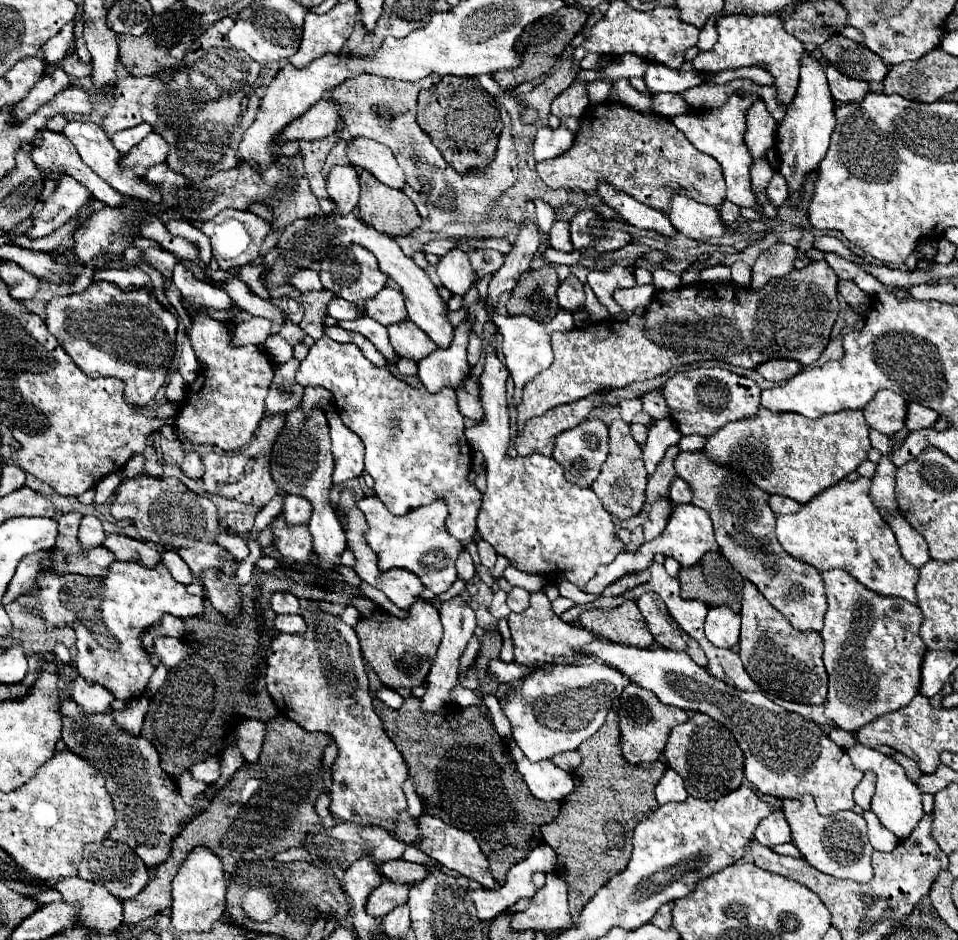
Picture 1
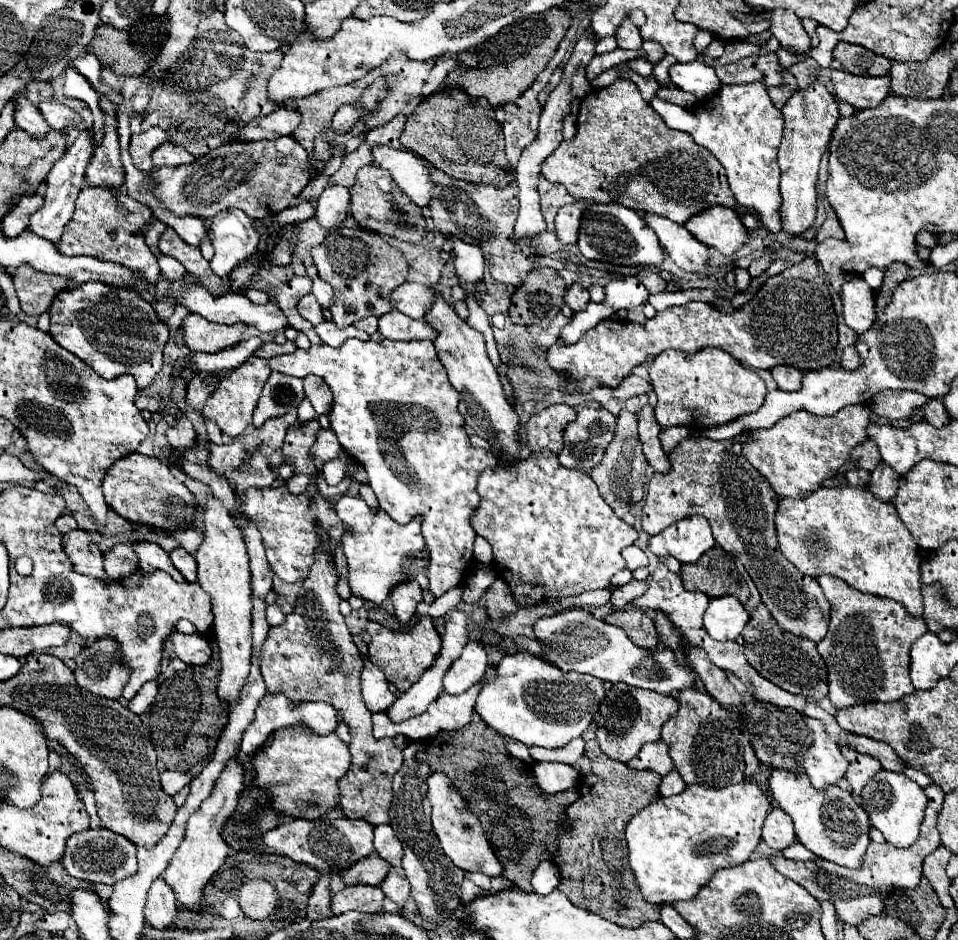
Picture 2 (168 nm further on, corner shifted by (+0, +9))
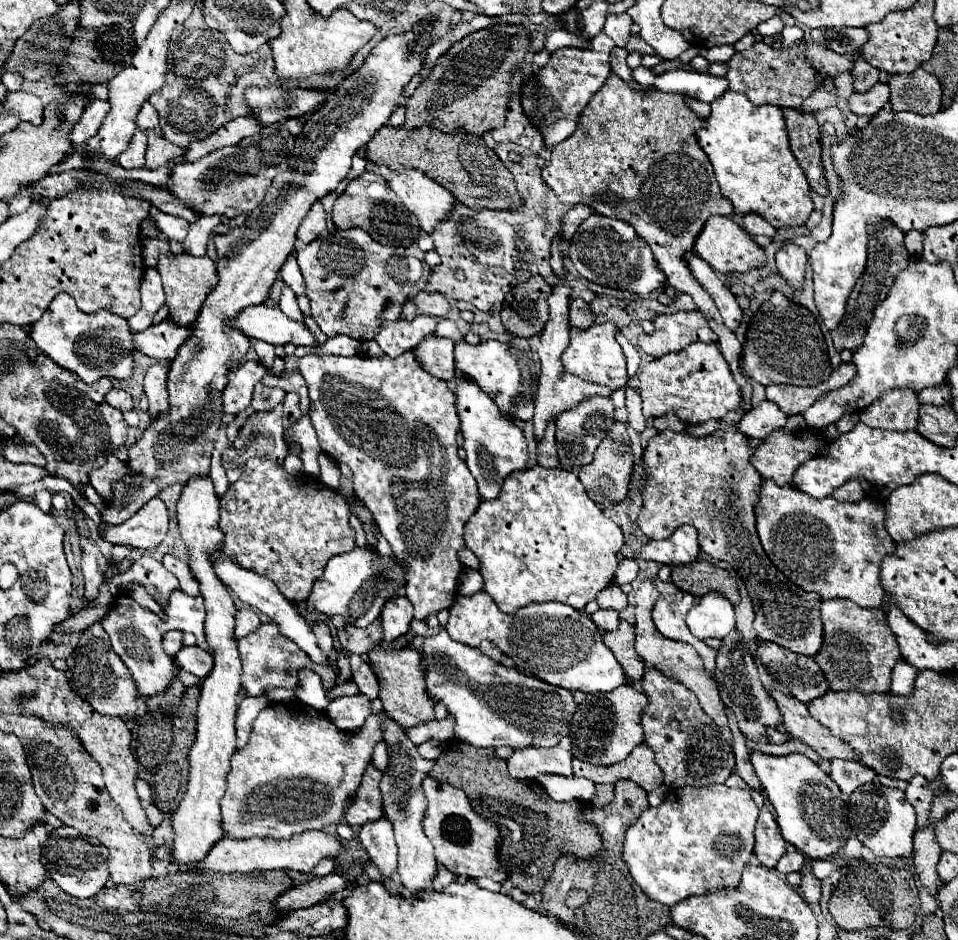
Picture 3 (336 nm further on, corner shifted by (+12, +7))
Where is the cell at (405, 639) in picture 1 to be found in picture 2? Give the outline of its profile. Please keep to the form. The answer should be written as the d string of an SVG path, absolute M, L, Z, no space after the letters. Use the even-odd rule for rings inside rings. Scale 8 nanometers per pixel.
M421 617L421 621L405 633L385 629L383 625L379 625L375 621L369 621L367 623L367 633L371 635L369 659L385 673L385 679L389 683L393 683L397 687L397 691L403 691L403 693L413 683L417 683L417 679L421 679L421 675L433 665L433 661L435 661L435 657L439 655L439 649L441 649L441 637L435 631L435 625L433 625L431 617Z

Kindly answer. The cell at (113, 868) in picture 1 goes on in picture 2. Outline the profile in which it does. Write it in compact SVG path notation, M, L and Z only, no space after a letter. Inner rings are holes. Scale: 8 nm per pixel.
M85 829L79 831L77 835L69 835L61 863L71 877L89 883L105 883L105 885L115 885L137 871L135 845L129 839L109 829Z

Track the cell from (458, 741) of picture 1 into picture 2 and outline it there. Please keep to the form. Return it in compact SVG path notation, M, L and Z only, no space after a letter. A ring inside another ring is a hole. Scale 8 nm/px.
M475 713L473 721L453 733L439 733L427 741L427 751L417 753L427 761L431 771L447 773L453 779L467 805L479 815L483 831L505 869L505 877L523 891L533 891L531 875L541 861L551 861L557 853L559 821L565 809L579 799L577 789L557 795L545 795L535 779L529 763L509 755L505 741L493 733Z

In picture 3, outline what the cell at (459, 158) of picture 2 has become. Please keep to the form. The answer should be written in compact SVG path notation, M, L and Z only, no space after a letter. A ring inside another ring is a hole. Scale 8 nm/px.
M385 125L369 141L367 157L369 161L377 165L387 165L389 169L423 169L423 173L449 189L457 201L465 203L471 209L513 209L521 205L511 171L503 165L495 151L485 145L479 135L471 135L465 129L457 129L455 133L443 133L429 125L421 125L415 129Z

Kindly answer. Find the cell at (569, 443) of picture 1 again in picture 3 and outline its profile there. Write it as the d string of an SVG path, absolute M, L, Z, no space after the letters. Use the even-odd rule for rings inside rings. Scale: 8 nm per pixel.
M595 397L595 399L585 399L581 405L575 409L569 409L557 417L557 457L561 465L569 465L573 469L579 469L581 465L587 465L593 461L593 453L605 433L613 425L613 403L609 397Z

